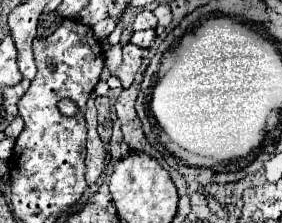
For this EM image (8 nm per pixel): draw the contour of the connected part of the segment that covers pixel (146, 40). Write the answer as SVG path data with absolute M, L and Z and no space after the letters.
M148 29L148 31L134 31L130 43L134 43L134 45L146 49L146 47L150 47L150 45L154 43L154 37L156 37L154 29Z

